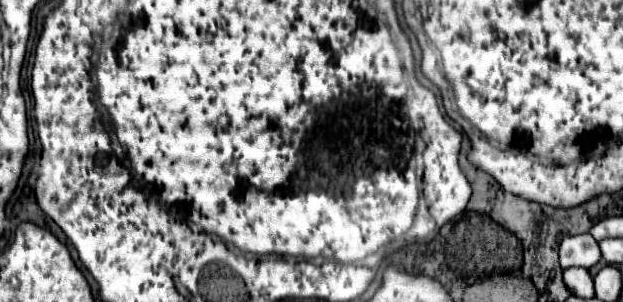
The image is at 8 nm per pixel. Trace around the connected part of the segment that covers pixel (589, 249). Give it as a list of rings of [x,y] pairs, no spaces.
[[[579,234],[579,236],[569,236],[561,242],[559,248],[559,262],[561,268],[591,268],[597,262],[601,262],[601,248],[599,244],[591,238],[591,234]]]

